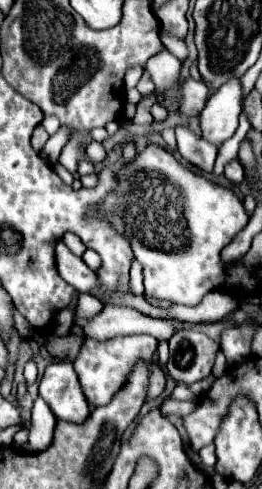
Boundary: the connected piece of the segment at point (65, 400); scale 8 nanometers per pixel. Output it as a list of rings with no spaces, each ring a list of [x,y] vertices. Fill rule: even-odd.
[[[72,362],[48,364],[40,380],[40,396],[48,402],[58,420],[84,424],[90,416],[90,406],[80,388]]]

